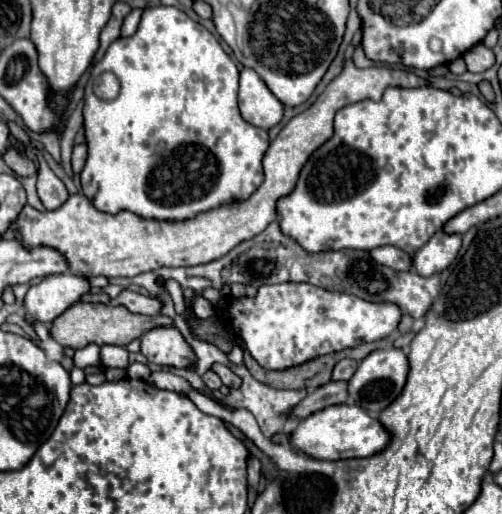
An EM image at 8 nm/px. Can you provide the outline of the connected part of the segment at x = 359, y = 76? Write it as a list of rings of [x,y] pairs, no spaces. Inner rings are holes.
[[[348,60],[344,70],[324,88],[324,92],[316,98],[316,102],[308,110],[294,116],[280,130],[276,140],[270,142],[266,156],[262,160],[264,182],[248,200],[208,210],[184,222],[154,222],[154,220],[142,220],[132,212],[120,212],[116,216],[98,212],[88,202],[88,198],[84,198],[84,194],[74,194],[56,210],[40,212],[26,204],[20,216],[16,218],[18,240],[22,242],[24,248],[48,246],[58,250],[66,258],[70,272],[82,278],[136,276],[142,272],[158,270],[162,266],[196,266],[196,264],[212,262],[228,254],[236,244],[260,234],[272,220],[276,220],[276,200],[292,192],[300,166],[304,166],[312,150],[322,146],[332,136],[334,114],[340,108],[366,98],[380,100],[384,88],[388,86],[414,88],[424,84],[426,82],[422,78],[410,72],[378,68],[378,66],[360,70]]]

